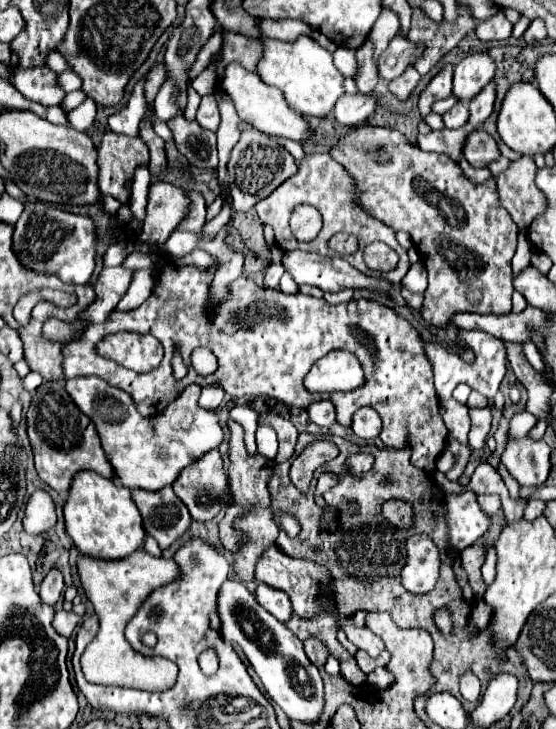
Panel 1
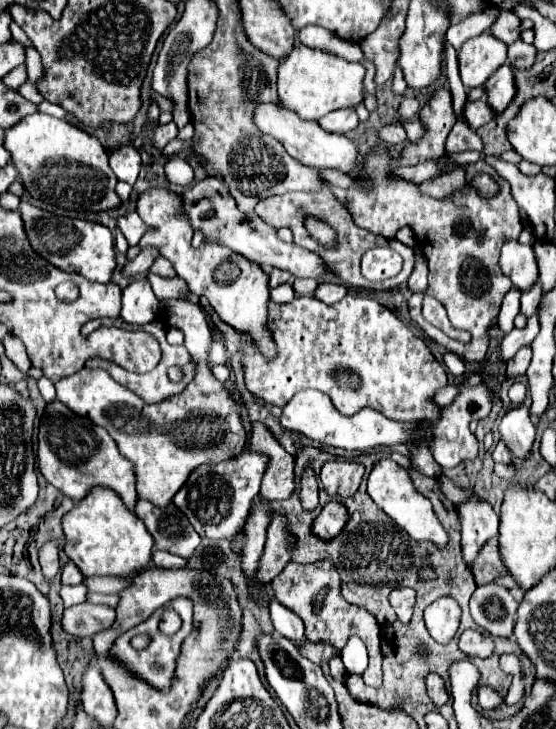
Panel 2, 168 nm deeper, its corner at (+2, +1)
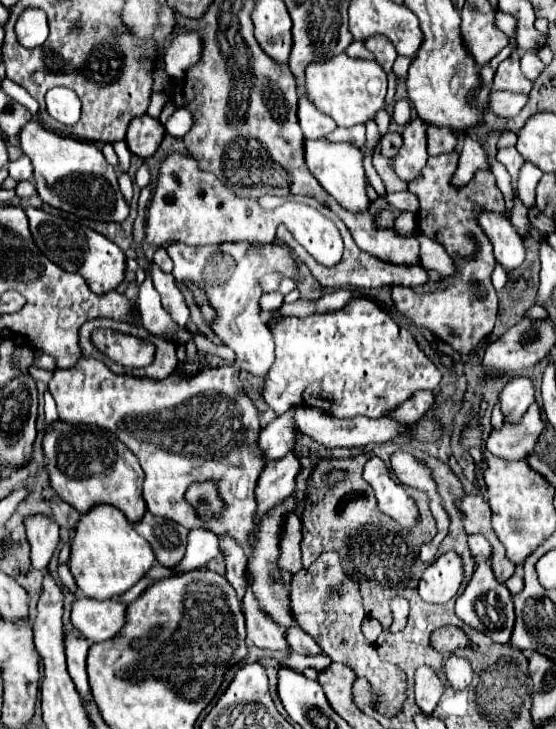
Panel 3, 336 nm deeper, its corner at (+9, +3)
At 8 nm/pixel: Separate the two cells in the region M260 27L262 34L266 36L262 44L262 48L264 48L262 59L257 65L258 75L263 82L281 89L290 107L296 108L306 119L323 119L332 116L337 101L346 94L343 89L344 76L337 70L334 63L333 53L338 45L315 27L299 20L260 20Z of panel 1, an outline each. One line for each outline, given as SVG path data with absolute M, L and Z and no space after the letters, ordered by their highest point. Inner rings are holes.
M260 20L260 27L262 34L270 39L295 42L299 37L305 36L319 43L331 54L338 48L338 45L327 38L324 33L299 20Z
M305 36L295 42L266 37L262 48L264 51L257 72L266 85L281 89L290 107L296 108L306 119L332 116L337 101L346 93L343 89L344 76L337 70L330 51Z

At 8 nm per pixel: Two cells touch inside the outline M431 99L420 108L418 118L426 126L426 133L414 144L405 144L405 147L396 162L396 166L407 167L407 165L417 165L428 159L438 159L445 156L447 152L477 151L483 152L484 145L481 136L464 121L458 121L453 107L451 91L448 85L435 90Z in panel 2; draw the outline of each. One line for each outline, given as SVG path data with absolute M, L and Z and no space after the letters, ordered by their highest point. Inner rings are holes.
M448 85L435 90L431 99L420 108L418 118L426 126L426 133L414 144L405 147L396 166L417 165L428 159L445 156L445 141L452 127L458 122Z
M458 121L452 127L445 141L447 152L477 151L483 152L484 145L481 136L464 121Z

